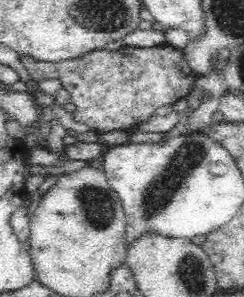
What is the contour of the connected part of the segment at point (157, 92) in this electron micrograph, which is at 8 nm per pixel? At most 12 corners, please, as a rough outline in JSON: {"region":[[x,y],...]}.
{"region":[[167,42],[59,62],[17,59],[60,80],[74,119],[127,132],[198,79]]}

